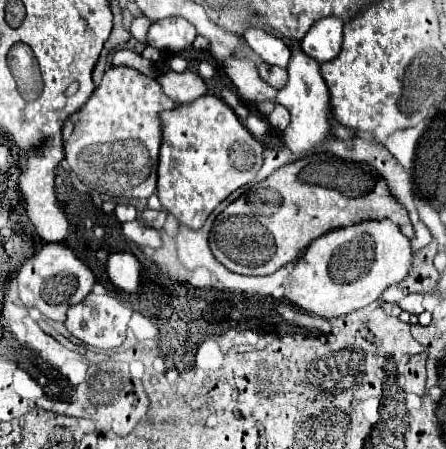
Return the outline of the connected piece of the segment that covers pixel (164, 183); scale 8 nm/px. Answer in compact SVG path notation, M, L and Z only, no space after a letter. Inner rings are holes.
M201 96L191 104L181 104L169 112L163 112L161 122L163 142L159 152L157 196L167 214L175 216L183 226L197 230L231 192L249 184L257 176L257 172L263 166L263 146L245 130L245 126L237 120L233 110L227 104L223 104L217 96Z

